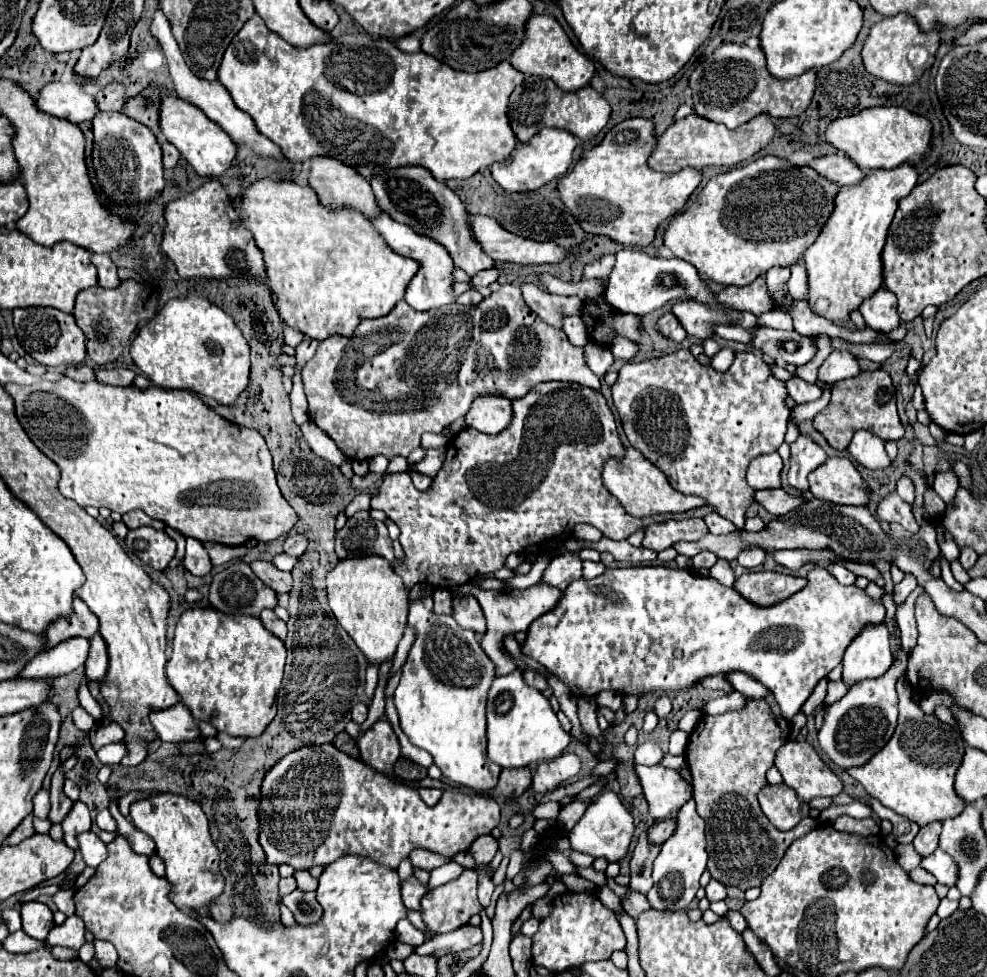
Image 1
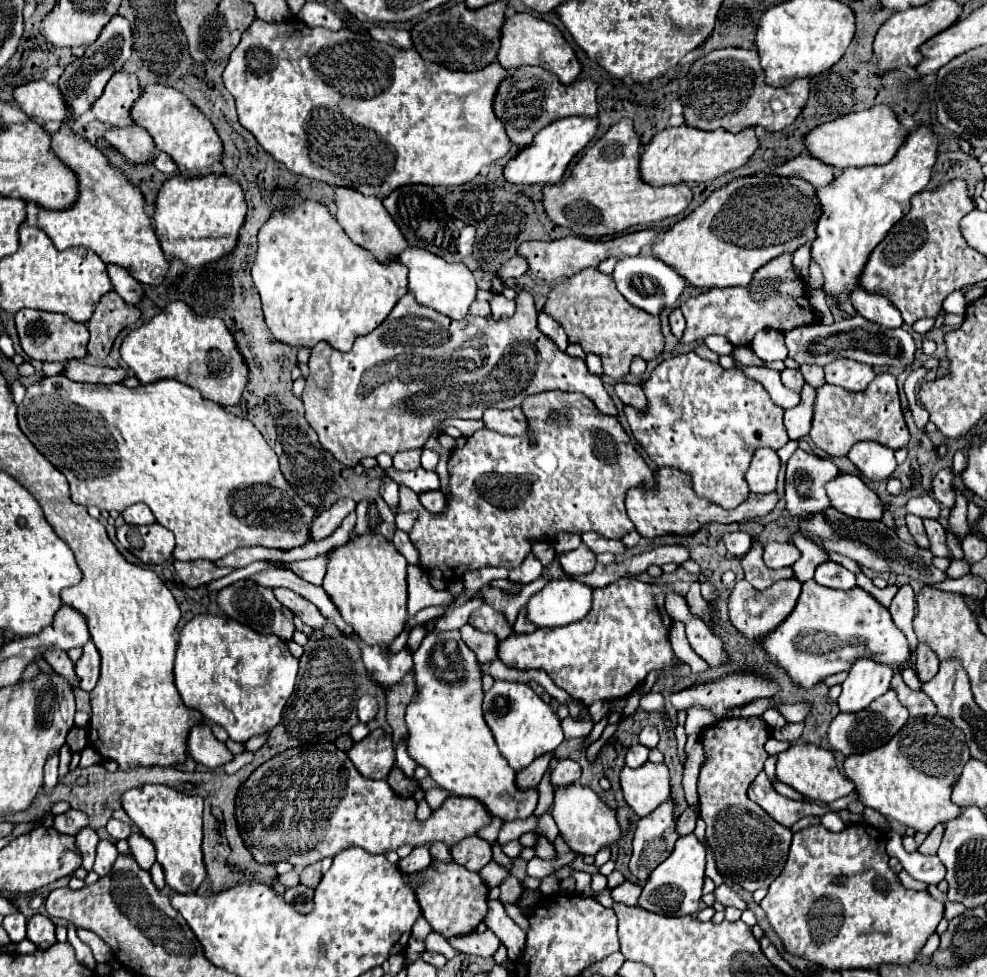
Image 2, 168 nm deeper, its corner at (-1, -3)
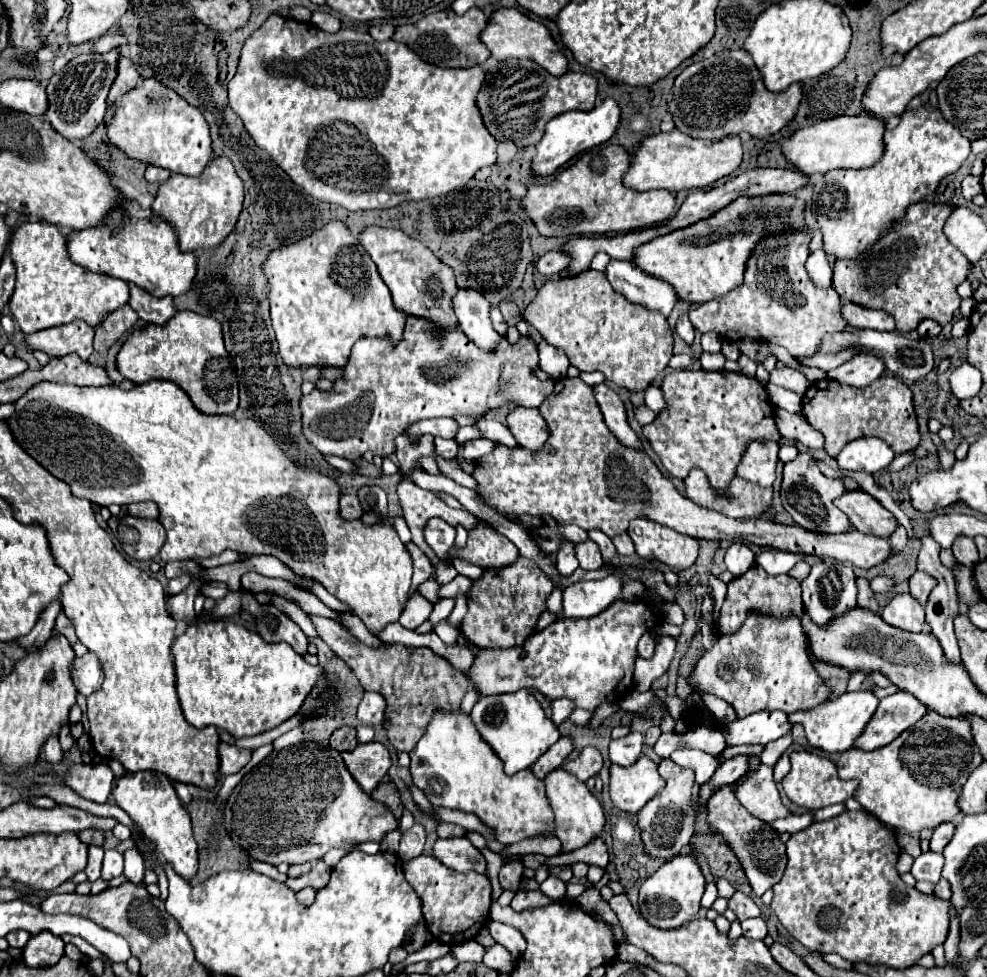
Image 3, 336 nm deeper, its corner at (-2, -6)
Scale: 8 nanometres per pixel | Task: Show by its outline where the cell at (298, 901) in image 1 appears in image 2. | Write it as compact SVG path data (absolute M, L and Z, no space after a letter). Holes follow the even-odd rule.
M297 885L285 891L283 899L297 911L297 913L309 913L313 909L313 889L305 885Z

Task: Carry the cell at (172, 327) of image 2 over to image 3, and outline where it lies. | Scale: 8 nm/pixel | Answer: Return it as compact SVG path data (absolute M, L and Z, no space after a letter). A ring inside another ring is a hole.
M184 310L164 326L144 324L122 344L116 356L116 368L134 384L144 384L154 378L174 382L204 414L232 414L238 408L236 368L224 348L222 326L210 316Z

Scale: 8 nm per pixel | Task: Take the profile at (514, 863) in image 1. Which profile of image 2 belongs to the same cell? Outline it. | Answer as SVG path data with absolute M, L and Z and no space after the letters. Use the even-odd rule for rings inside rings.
M489 929L485 933L475 933L473 931L469 935L454 936L447 941L459 953L473 953L473 955L481 955L481 957L493 955L499 947L499 937Z

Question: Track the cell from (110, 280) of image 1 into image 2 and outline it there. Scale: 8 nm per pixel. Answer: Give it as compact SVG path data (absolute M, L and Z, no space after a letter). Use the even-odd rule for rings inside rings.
M107 265L107 273L109 273L109 279L113 283L113 291L119 293L127 303L137 305L137 301L143 295L141 283L135 281L123 267L117 267L117 265Z

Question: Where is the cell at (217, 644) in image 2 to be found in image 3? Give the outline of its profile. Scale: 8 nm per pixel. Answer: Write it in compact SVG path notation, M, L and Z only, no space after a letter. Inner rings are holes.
M230 620L196 622L188 626L188 630L172 644L172 662L176 672L176 694L184 718L194 728L216 726L230 732L234 738L256 736L276 728L294 716L312 690L326 678L326 672L320 664L308 664L286 642L264 642L256 632L250 632L242 624L234 624Z

